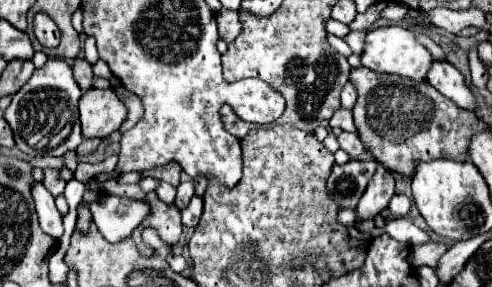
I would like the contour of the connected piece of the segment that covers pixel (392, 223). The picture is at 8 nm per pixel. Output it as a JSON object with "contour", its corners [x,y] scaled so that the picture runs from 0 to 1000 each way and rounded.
{"contour":[[[805,760],[793,767],[791,777],[776,798],[762,791],[746,826],[758,836],[766,819],[774,812],[787,812],[793,826],[815,840],[817,847],[827,847],[831,854],[856,850],[874,840],[874,822],[868,808],[856,801],[848,787],[833,777],[825,760]]]}

